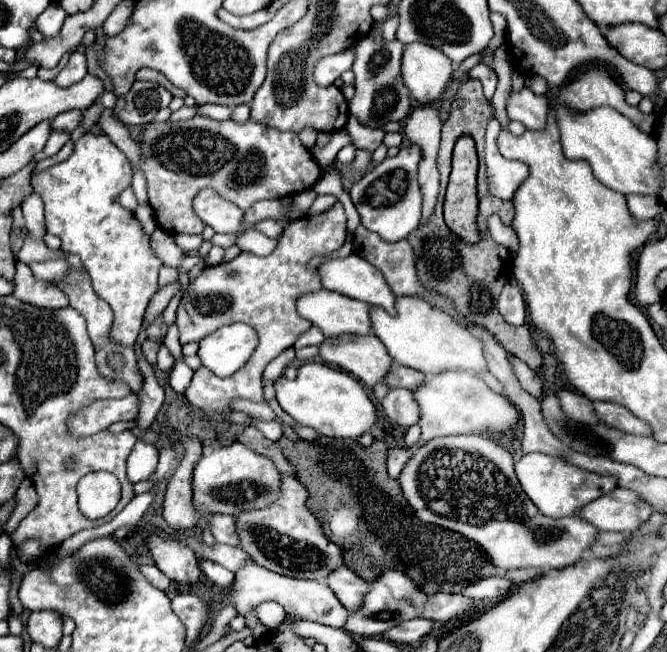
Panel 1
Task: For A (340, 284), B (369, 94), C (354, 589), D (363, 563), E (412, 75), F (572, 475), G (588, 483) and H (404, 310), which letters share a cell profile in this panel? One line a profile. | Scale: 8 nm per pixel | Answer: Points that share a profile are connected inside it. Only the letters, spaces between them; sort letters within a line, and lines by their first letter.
A
B
C
D
E
F G
H

